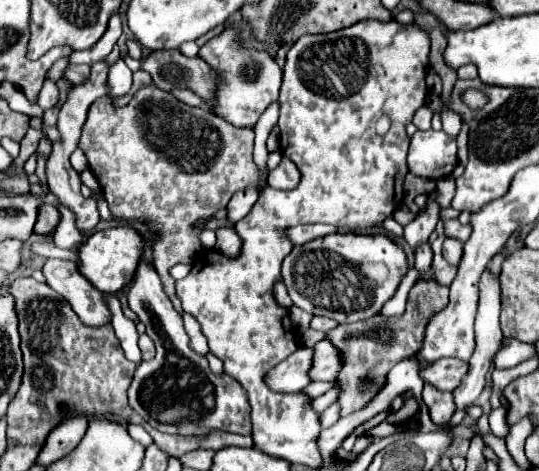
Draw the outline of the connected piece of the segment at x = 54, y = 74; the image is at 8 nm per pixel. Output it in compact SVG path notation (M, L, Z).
M62 58L62 60L58 60L50 70L48 70L48 74L46 74L46 80L52 80L52 82L58 82L60 80L60 76L62 76L62 72L66 70L66 66L68 66L68 58Z

